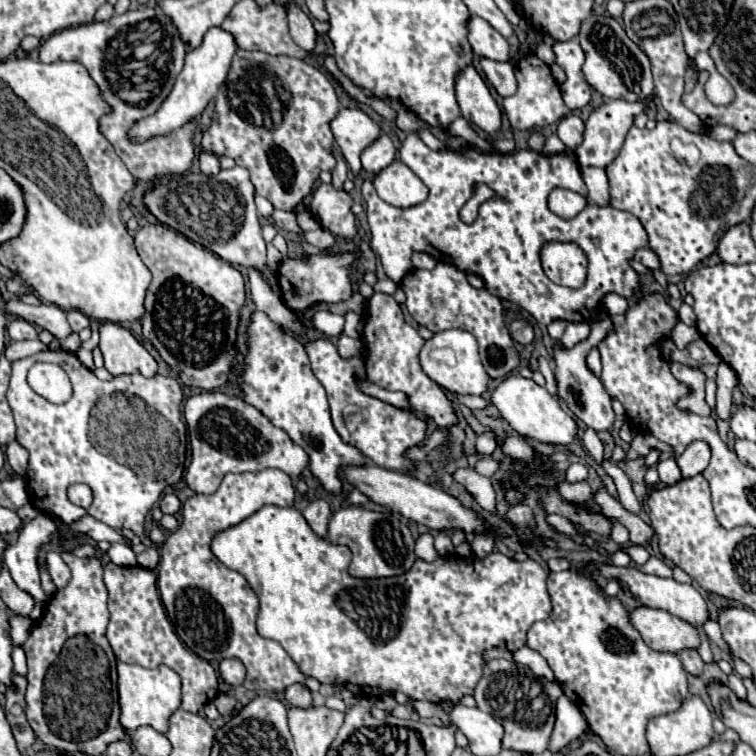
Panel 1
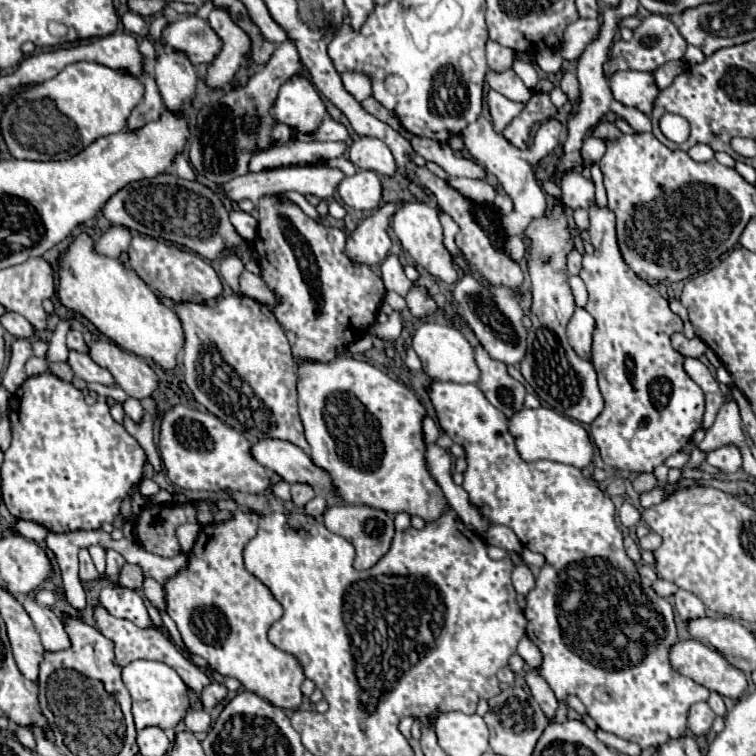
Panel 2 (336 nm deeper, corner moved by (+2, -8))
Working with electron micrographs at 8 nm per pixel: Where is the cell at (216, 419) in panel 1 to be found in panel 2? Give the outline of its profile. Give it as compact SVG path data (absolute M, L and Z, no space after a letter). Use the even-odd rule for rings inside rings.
M182 404L164 410L158 450L168 480L184 490L236 490L258 494L266 492L272 484L266 468L252 458L250 442L210 412L200 412Z

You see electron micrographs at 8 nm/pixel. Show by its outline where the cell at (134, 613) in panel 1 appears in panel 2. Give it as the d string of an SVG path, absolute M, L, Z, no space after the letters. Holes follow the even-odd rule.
M98 606L98 608L94 610L94 616L96 616L96 622L98 622L100 632L102 632L106 638L110 638L110 640L114 642L114 654L116 654L116 662L118 662L120 666L126 666L126 664L130 664L130 662L134 662L134 660L140 660L140 658L144 658L144 660L158 660L158 662L164 662L164 664L168 664L170 668L174 668L174 670L180 674L180 678L182 678L194 692L198 692L198 694L202 692L204 686L210 684L208 674L202 672L198 666L194 666L194 664L166 638L166 634L164 634L160 628L138 628L138 626L132 624L130 620L122 620L122 618L110 616L102 606Z

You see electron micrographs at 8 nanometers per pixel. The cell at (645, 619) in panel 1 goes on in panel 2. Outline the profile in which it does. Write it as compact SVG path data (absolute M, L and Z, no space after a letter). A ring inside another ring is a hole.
M686 640L686 642L678 642L674 644L672 652L670 652L670 664L674 670L678 670L680 674L692 678L694 682L702 684L704 688L708 690L714 690L718 692L720 696L724 698L732 698L732 700L738 700L746 694L746 688L748 688L748 680L744 676L742 670L738 670L736 666L732 666L722 654L718 654L718 650L712 650L708 646L704 646L702 642L698 640Z

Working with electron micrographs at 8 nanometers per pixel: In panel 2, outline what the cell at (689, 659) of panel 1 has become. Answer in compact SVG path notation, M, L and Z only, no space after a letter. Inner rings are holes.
M696 702L690 708L690 716L688 716L688 728L694 732L694 736L706 736L712 728L716 714L712 712L712 708L706 702Z

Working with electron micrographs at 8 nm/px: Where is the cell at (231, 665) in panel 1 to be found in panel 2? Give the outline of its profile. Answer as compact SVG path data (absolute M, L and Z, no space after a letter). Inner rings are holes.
M212 682L212 684L210 684L210 686L206 686L206 688L202 690L202 694L200 694L202 706L204 706L206 710L212 710L218 702L222 702L222 700L224 700L226 692L228 692L228 690L226 690L226 686Z

